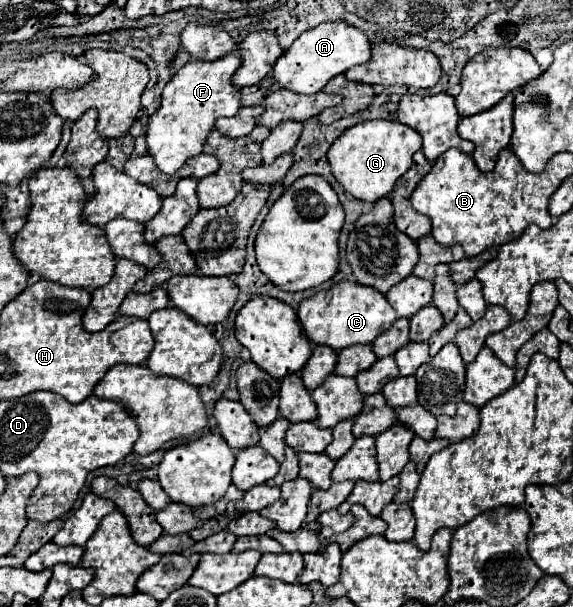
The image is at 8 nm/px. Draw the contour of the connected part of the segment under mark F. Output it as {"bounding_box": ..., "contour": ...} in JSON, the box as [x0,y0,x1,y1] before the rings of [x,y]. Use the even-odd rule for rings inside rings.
{"bounding_box":[147,53,241,173],"contour":[[[229,53],[219,61],[189,61],[179,73],[171,77],[161,93],[161,107],[149,117],[147,147],[163,173],[179,171],[187,159],[203,153],[209,131],[221,115],[235,115],[241,107],[241,93],[231,83],[233,73],[239,69],[241,57]]]}

